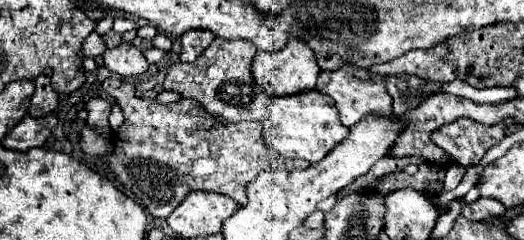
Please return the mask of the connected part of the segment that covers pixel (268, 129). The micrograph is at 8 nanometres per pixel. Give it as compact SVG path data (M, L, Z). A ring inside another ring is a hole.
M317 89L315 91L301 91L297 95L287 95L287 97L275 97L273 103L269 105L269 115L267 119L263 119L263 135L265 139L271 143L271 147L281 153L283 157L289 157L289 159L307 159L311 163L317 163L321 161L337 143L341 143L347 135L349 135L349 129L343 127L339 123L339 115L335 111L335 105L327 99L325 101L313 101L311 99L311 93L319 93Z

